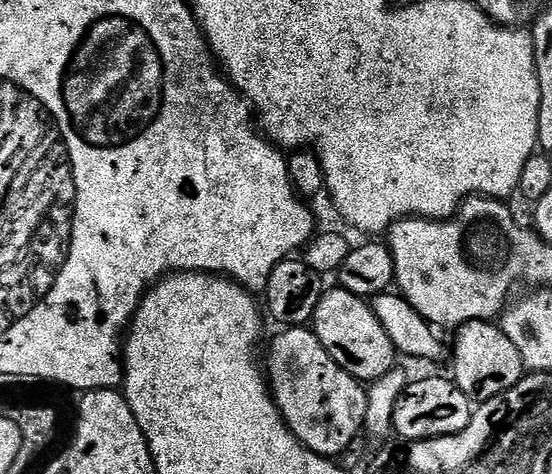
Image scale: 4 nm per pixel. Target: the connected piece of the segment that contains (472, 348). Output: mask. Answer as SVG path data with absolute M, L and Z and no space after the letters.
M471 321L469 325L459 326L455 330L456 346L451 346L450 361L452 357L452 373L456 386L468 396L469 401L473 403L483 403L510 391L510 387L518 384L526 375L522 355L518 355L518 347L506 339L506 335L500 329L499 324L491 321Z

